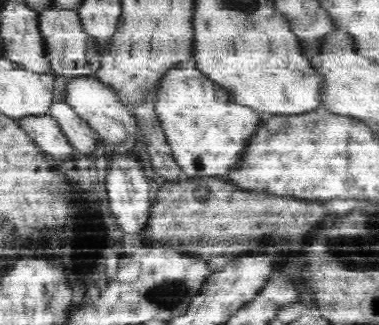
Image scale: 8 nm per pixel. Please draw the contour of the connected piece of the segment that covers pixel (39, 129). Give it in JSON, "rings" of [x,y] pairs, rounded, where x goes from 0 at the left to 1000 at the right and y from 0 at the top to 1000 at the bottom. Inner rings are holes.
{"rings":[[[124,348],[108,357],[71,357],[47,375],[55,391],[71,397],[108,458],[129,462],[129,480],[156,486],[161,498],[182,498],[198,492],[198,480],[208,474],[198,446],[172,415],[145,354]]]}

